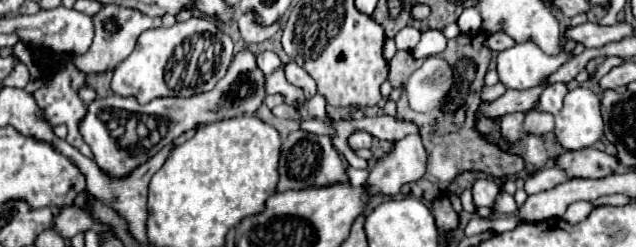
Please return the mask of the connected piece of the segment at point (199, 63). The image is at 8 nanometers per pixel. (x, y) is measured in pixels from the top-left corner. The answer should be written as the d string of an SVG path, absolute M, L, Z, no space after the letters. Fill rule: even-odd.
M191 17L173 27L147 29L139 35L133 53L117 65L111 79L111 89L121 95L133 95L139 103L149 103L157 97L191 97L203 89L215 87L225 75L233 57L233 41L207 17Z

